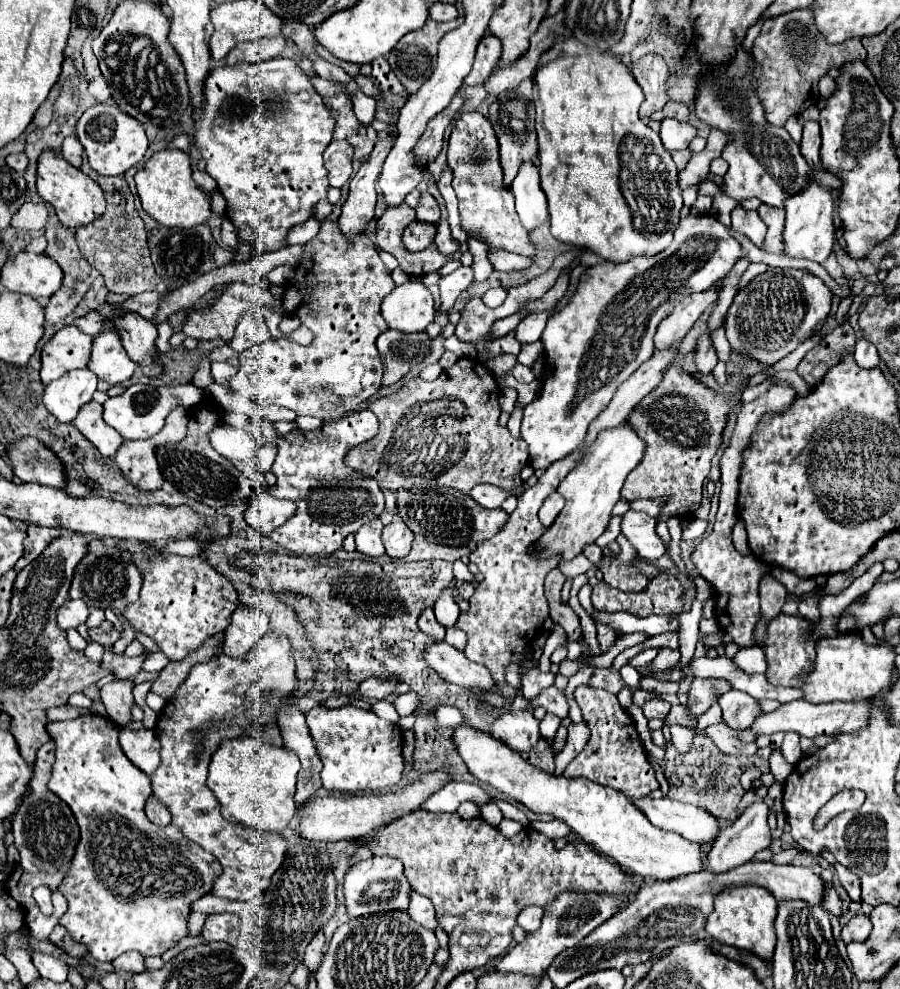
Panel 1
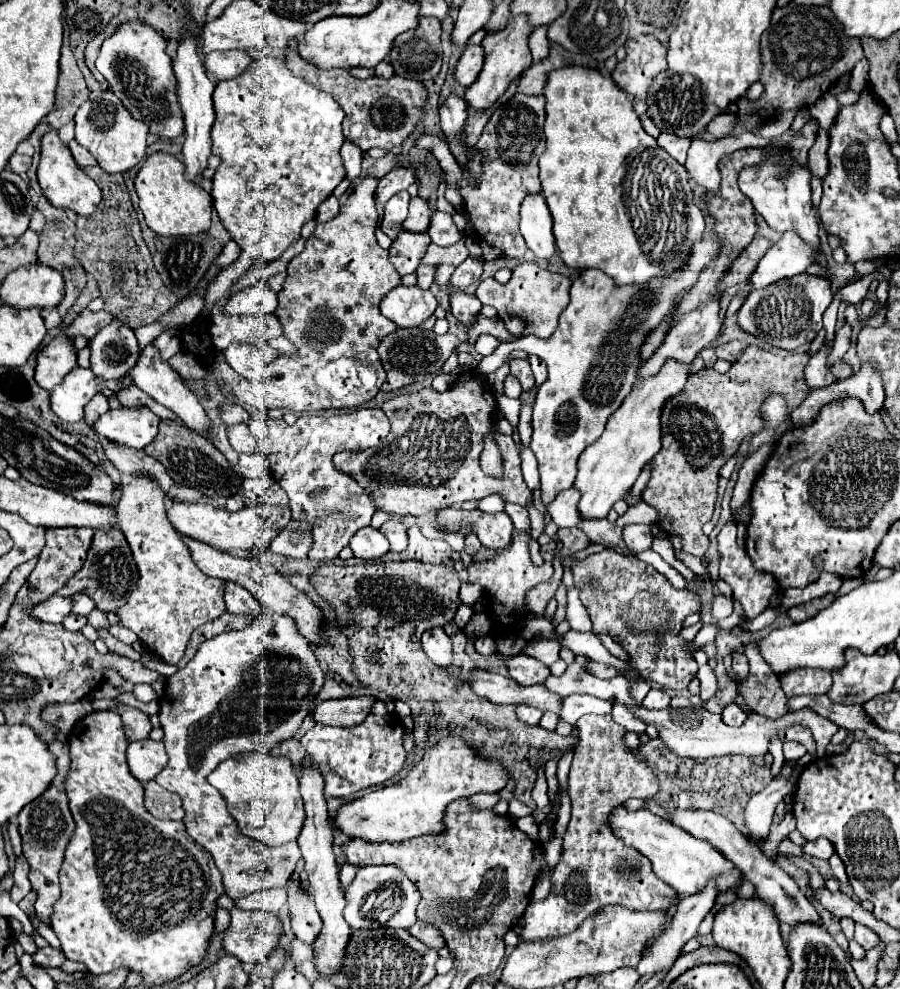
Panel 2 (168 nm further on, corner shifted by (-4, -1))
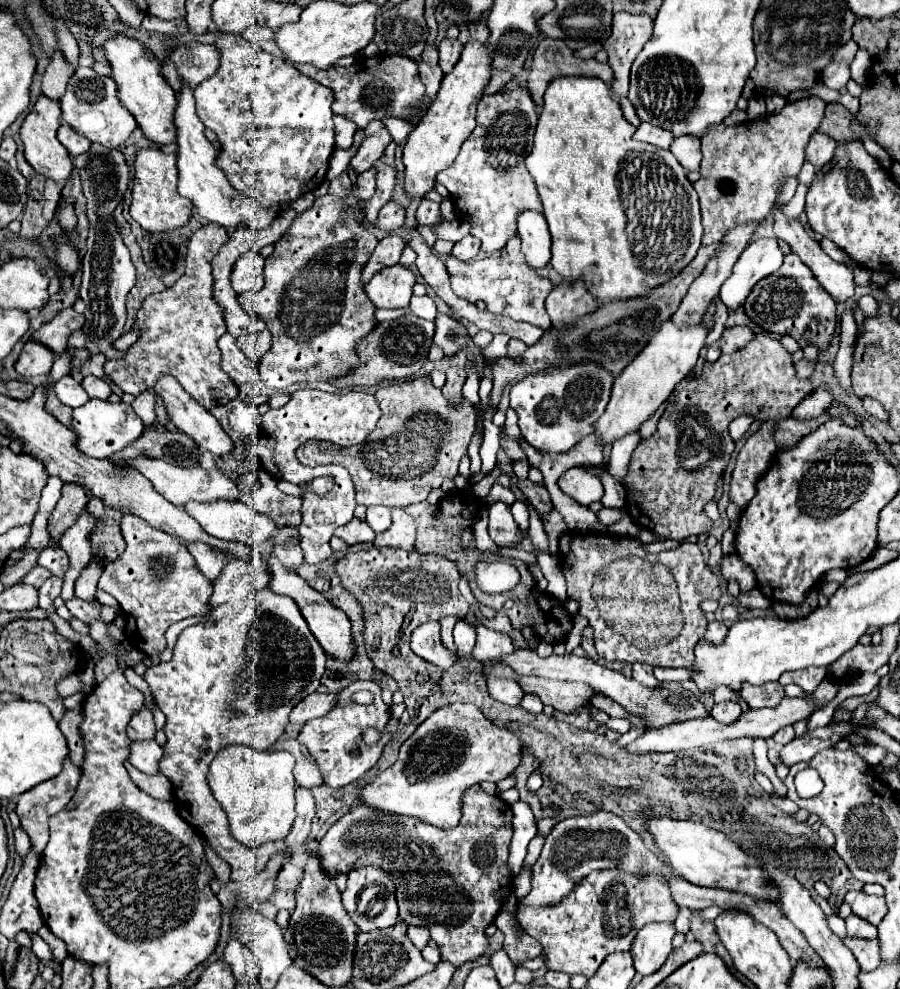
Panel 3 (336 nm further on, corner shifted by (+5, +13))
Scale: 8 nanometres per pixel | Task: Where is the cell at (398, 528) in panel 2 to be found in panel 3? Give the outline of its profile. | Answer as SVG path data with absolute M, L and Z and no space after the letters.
M385 506L367 508L367 518L365 520L375 530L375 534L381 534L391 526L391 510L385 508Z

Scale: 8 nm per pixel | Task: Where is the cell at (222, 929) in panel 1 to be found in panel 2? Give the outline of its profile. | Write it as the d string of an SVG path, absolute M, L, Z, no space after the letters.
M230 910L232 914L232 922L228 928L228 934L224 938L224 950L228 954L234 954L244 966L252 966L258 964L260 960L266 960L270 956L270 952L278 946L280 936L284 934L284 926L282 926L282 918L264 910Z

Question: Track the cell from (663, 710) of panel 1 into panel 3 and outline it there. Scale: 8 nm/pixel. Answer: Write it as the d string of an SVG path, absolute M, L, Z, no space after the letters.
M641 662L633 664L633 678L637 682L641 682L643 686L649 686L649 688L659 686L659 680L653 676L653 668L649 664L641 664Z

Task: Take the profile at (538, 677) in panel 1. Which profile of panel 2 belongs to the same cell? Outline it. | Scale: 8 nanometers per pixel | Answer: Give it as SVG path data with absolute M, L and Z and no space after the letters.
M518 654L514 658L508 658L506 664L510 678L514 678L522 686L532 686L538 682L544 682L550 676L550 670L538 662L536 658L530 658L526 654Z

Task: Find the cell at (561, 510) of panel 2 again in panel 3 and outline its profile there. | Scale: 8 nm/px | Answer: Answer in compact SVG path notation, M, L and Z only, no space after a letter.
M571 468L561 474L557 480L557 486L563 494L573 498L581 506L589 506L593 502L601 502L603 498L603 486L601 480L593 474L589 474L585 468Z

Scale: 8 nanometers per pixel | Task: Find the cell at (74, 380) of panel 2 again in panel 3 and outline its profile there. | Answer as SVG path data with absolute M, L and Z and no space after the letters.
M63 376L61 380L57 380L55 384L53 384L53 390L55 390L55 394L57 394L57 398L65 404L65 406L71 406L71 408L77 408L77 406L83 406L87 400L89 400L89 396L83 392L83 386L77 382L77 380L73 380L73 376Z

